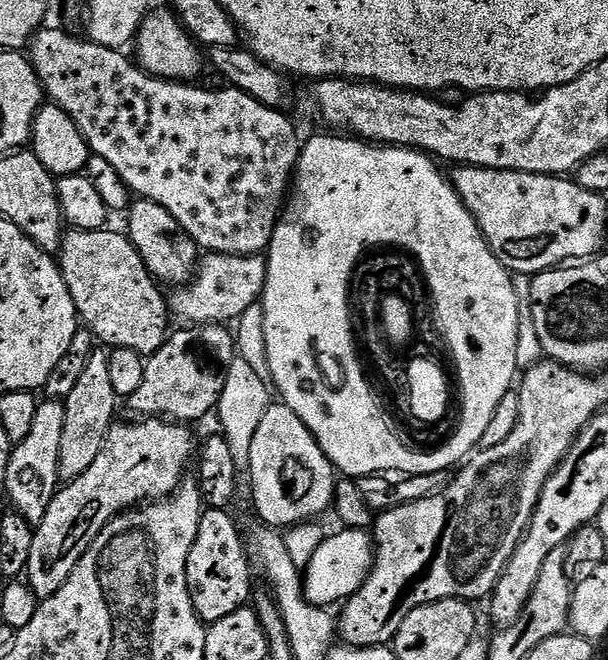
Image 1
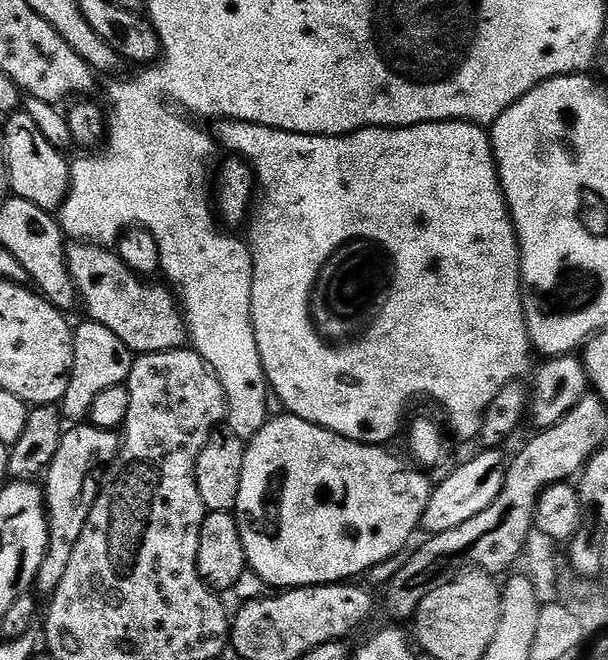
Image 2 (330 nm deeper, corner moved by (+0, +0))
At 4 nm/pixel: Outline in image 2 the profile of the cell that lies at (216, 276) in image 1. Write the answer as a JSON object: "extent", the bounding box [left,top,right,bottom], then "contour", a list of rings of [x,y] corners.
{"extent":[64,243,189,354],"contour":[[[69,243],[64,257],[82,308],[84,304],[83,315],[118,334],[133,354],[165,352],[189,343],[188,325],[184,323],[184,313],[171,287],[163,283],[148,284],[152,282],[145,282],[132,272],[115,251],[98,244]]]}

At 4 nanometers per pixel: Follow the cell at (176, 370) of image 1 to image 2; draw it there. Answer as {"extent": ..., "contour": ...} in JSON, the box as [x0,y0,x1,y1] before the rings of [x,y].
{"extent":[34,422,122,598],"contour":[[[76,422],[69,428],[72,428],[69,432],[68,429],[61,431],[58,451],[42,476],[44,512],[48,516],[48,553],[36,575],[34,588],[44,598],[51,597],[58,590],[62,574],[66,574],[66,566],[70,566],[74,546],[78,538],[82,538],[82,526],[86,526],[86,518],[90,518],[98,491],[97,481],[92,481],[92,475],[114,463],[122,443],[121,433],[111,428],[99,428],[87,422]]]}

